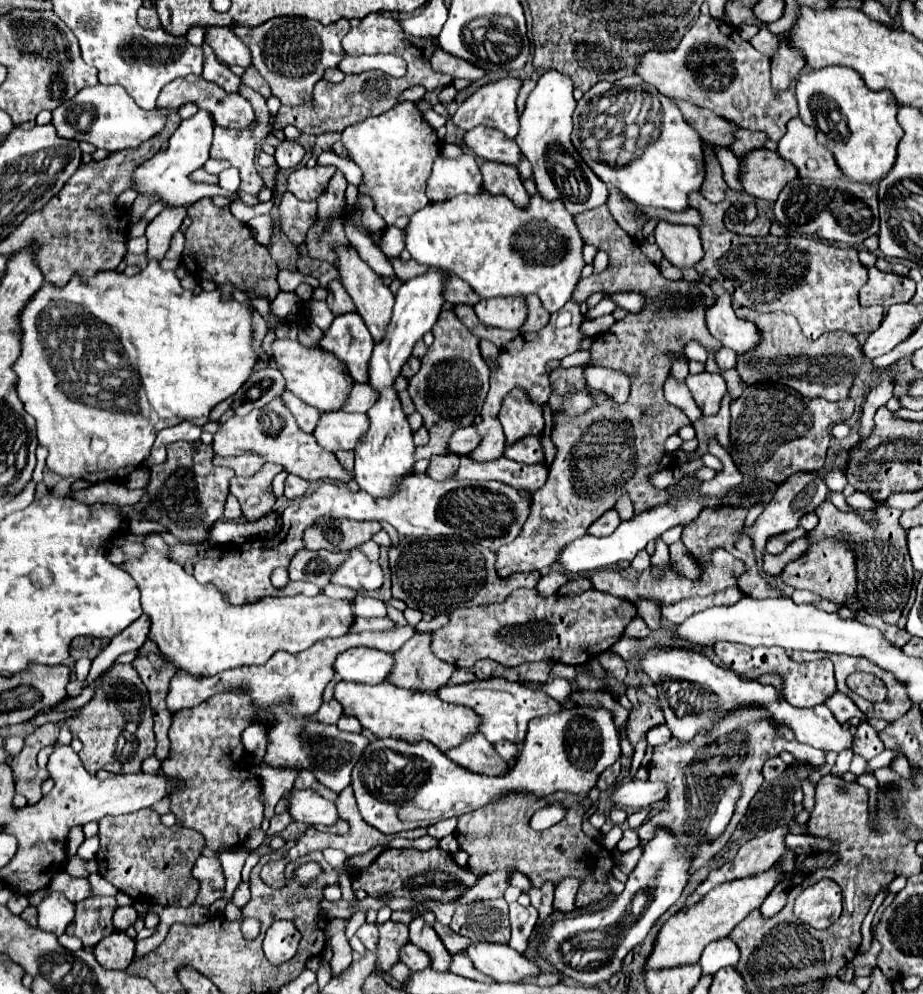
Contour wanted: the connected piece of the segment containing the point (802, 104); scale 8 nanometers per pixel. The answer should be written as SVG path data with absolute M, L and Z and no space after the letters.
M823 68L819 72L807 72L797 80L795 96L799 102L799 116L807 126L813 126L817 130L817 142L823 144L827 150L831 150L839 170L845 178L853 182L877 182L885 178L895 160L897 160L897 146L903 138L903 128L897 124L897 102L887 90L869 90L863 80L859 80L859 74L849 68Z

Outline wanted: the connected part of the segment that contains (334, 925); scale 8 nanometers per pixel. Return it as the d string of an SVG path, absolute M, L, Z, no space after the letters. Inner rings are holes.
M335 918L327 926L327 944L333 950L333 960L331 960L331 974L333 974L333 978L343 974L353 962L351 960L351 946L349 946L344 934L345 925L344 919Z

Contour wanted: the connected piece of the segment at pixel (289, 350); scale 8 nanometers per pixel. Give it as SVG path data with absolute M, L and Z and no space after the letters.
M275 338L271 344L271 356L287 380L287 390L291 390L303 402L319 408L321 412L339 410L355 384L351 376L345 376L341 360L321 348L305 348L297 340Z

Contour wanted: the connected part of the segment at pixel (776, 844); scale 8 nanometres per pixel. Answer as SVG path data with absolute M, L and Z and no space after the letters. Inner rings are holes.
M779 826L779 828L767 832L759 838L753 838L753 840L745 842L739 848L735 860L731 860L731 862L727 862L727 864L709 872L709 876L687 896L685 906L697 904L711 888L719 886L719 884L767 872L779 860L779 856L783 854L785 834L787 834L787 826Z

